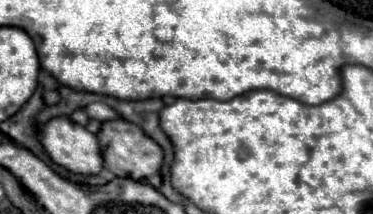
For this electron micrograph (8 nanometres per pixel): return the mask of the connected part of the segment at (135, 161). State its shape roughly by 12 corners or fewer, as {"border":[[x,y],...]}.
{"border":[[125,119],[97,133],[103,167],[117,177],[157,175],[163,149]]}

